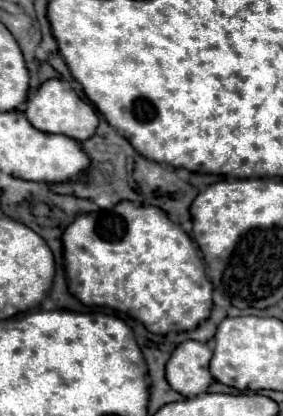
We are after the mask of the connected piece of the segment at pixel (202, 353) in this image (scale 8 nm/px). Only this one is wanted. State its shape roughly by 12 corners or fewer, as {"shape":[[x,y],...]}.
{"shape":[[180,343],[166,363],[170,387],[184,397],[206,393],[212,349]]}

